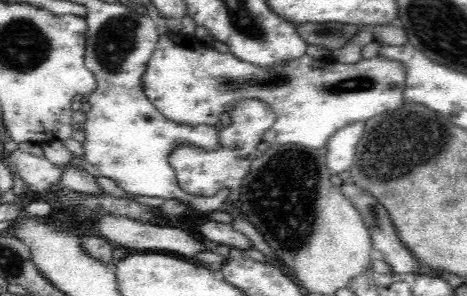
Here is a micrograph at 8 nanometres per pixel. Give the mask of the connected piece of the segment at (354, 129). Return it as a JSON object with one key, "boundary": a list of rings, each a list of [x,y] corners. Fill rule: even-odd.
{"boundary":[[[351,123],[349,126],[336,131],[331,139],[327,140],[327,167],[331,173],[348,171],[353,165],[353,151],[361,139],[361,125]]]}

